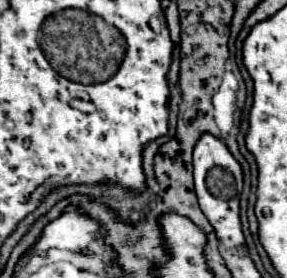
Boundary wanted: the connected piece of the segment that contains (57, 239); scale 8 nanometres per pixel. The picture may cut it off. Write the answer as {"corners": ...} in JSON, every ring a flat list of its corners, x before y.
{"corners":[[68,205,60,213,60,217,44,225,42,235,34,247,38,247,38,251,58,249,72,253,88,253,94,227,96,221,90,215,78,213,78,205]]}

